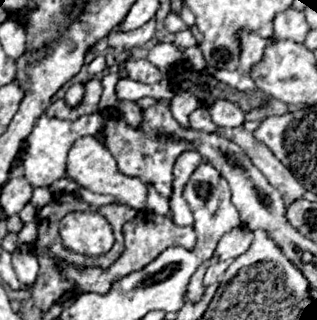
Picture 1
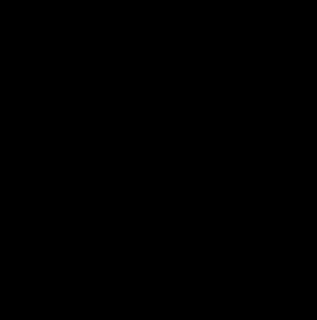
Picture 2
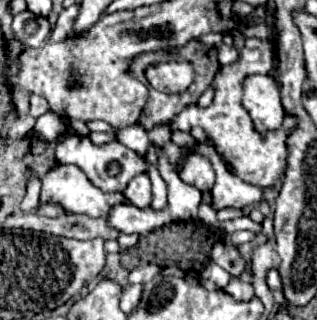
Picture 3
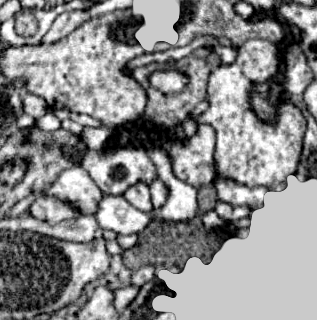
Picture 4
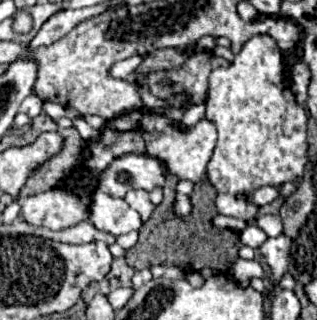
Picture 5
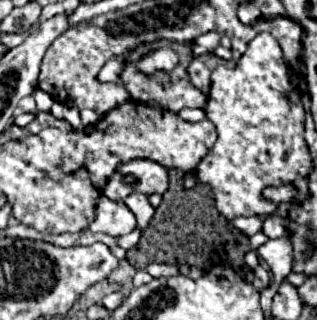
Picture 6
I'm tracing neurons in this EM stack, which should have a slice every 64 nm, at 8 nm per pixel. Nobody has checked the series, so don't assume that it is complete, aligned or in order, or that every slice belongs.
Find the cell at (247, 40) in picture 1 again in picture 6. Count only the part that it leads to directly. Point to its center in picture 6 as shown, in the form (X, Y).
(114, 301)

